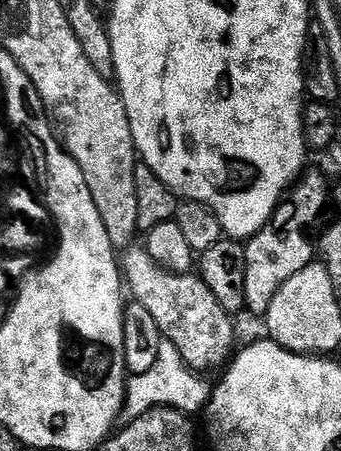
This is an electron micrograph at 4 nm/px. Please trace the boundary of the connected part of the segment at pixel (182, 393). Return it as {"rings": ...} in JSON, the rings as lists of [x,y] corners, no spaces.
{"rings":[[[161,340],[158,347],[158,359],[154,359],[154,367],[150,367],[150,371],[137,373],[128,378],[128,390],[124,396],[123,420],[133,421],[146,415],[146,411],[165,407],[177,409],[179,413],[199,414],[207,409],[208,401],[212,398],[213,386],[210,381],[208,385],[208,379],[207,376],[197,373],[184,362],[182,355],[178,355],[178,347],[174,347],[174,343]]]}

